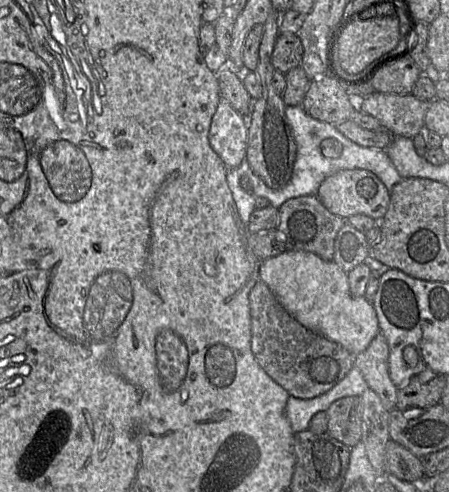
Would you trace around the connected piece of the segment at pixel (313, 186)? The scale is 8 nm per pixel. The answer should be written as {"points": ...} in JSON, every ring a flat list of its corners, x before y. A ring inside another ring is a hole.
{"points":[[287,106,285,114,290,122,297,143,297,155,289,182,280,190,269,188,261,178,255,175,246,158,236,168,227,170,226,180,235,201,239,216,247,229,251,213,256,209,256,199,266,198,271,206,279,208,289,199,304,195,316,195,322,181,340,170,364,169,374,173,383,184,391,190,402,177,397,172,385,149,365,147,346,138,334,124,319,121,308,115,302,106],[242,177,248,177,252,192,243,190,240,185]]}

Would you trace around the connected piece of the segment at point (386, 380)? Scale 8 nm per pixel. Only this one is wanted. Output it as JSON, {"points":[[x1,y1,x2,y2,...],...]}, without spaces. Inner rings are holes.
{"points":[[378,332,369,346,354,356,354,367,379,396,383,407,388,411,397,408,397,387,389,376,389,346,384,335]]}

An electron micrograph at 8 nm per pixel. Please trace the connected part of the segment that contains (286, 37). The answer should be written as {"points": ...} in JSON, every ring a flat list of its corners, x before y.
{"points":[[280,33,273,49,272,65,275,70,286,74,300,66,303,52,303,46,297,34]]}

